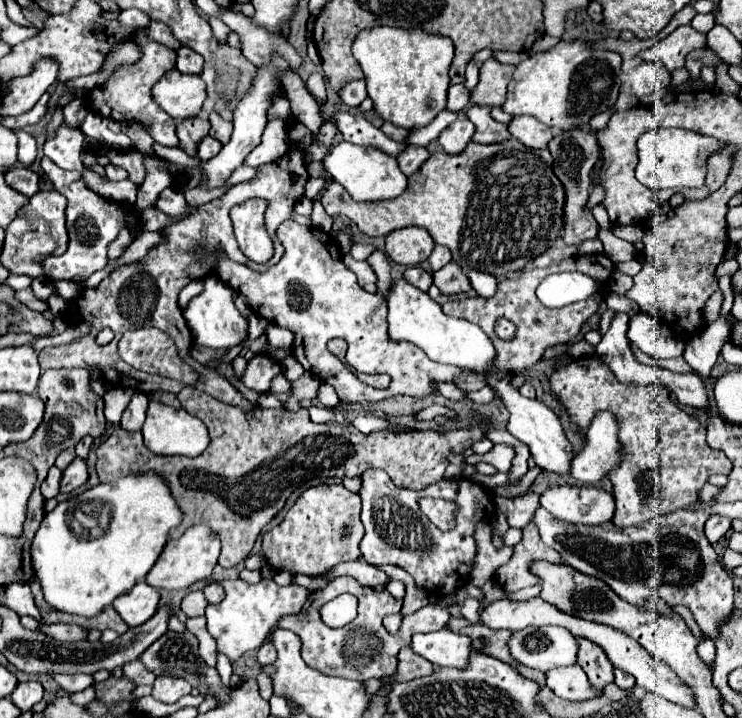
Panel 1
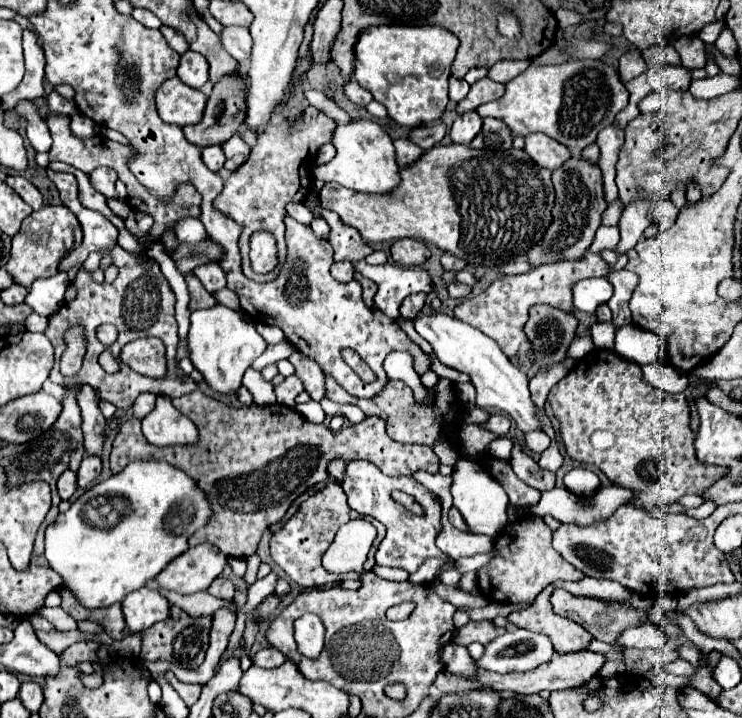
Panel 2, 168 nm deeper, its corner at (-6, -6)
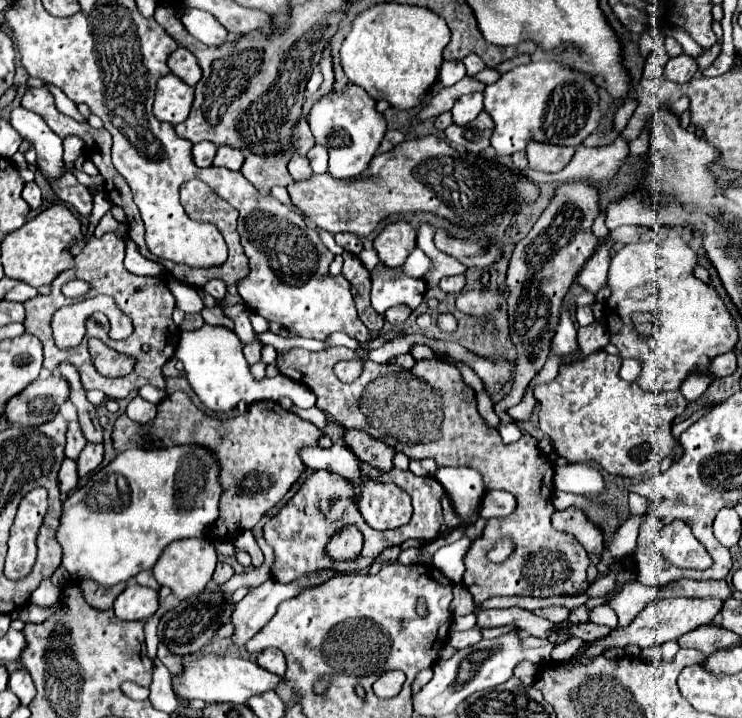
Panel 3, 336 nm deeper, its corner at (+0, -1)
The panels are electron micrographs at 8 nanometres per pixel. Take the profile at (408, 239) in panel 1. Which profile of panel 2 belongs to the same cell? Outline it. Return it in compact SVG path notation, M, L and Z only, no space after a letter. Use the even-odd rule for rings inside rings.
M399 239L391 245L391 257L397 265L417 267L431 257L431 251L419 239Z

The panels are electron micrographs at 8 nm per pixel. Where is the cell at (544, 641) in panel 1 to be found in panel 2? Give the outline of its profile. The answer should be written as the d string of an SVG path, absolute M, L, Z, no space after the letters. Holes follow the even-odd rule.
M513 629L493 639L477 663L479 667L497 673L525 673L549 663L553 655L555 649L547 635L527 629Z

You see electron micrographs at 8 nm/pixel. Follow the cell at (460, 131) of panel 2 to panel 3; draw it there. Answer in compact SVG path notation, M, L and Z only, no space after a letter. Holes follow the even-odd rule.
M473 92L467 96L461 96L459 102L453 106L453 120L455 124L463 126L477 118L477 114L483 110L483 92Z

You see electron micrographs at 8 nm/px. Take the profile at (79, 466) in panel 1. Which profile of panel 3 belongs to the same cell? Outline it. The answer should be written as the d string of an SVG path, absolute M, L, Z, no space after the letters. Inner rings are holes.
M87 444L77 460L79 476L87 476L101 464L101 460L103 460L103 444Z

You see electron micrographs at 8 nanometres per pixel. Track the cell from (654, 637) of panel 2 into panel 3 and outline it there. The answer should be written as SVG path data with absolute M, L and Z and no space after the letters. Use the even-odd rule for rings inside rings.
M657 598L657 600L649 602L627 628L611 630L609 636L589 642L589 648L579 652L573 660L585 662L585 660L595 658L597 654L603 654L603 650L607 650L607 648L625 648L627 644L637 644L637 646L645 648L645 646L659 646L667 640L677 640L679 636L713 622L715 616L721 612L721 608L723 608L723 602L719 598L665 598L665 600Z

